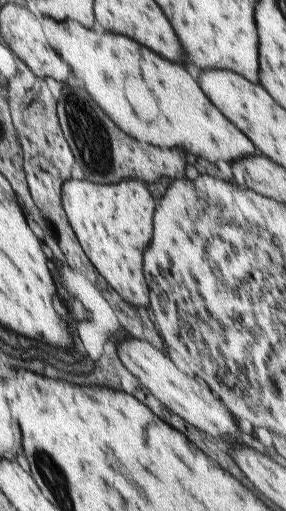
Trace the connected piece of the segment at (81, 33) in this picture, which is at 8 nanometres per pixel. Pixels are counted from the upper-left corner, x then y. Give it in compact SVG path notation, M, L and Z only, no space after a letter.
M46 16L40 22L47 43L72 69L76 81L92 92L92 100L128 136L164 149L178 146L211 163L224 160L232 164L259 154L250 139L208 100L182 64L164 60L126 35L110 31L100 34L78 22L56 22Z

